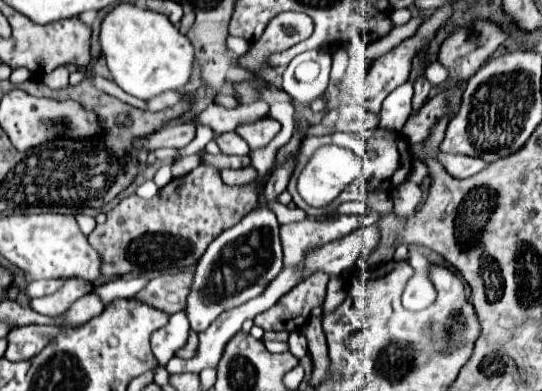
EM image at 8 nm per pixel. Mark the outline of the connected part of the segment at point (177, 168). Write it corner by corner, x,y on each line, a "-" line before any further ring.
203,149
194,155
186,156
182,158
181,161
175,162
172,167
173,177
183,177
184,175
198,167
201,164
202,155
205,152
205,149

